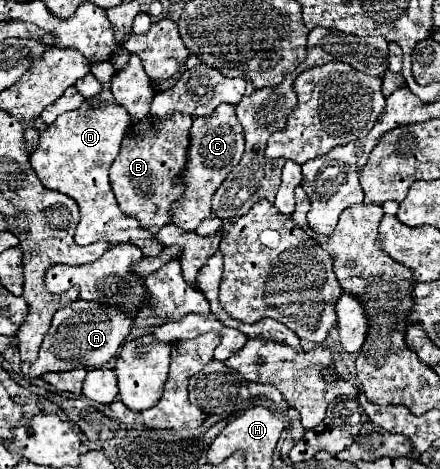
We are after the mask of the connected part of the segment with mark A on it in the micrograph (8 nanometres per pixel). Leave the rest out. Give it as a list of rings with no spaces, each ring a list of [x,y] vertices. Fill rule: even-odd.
[[[76,300],[74,304],[60,308],[54,314],[50,330],[40,346],[38,360],[30,366],[22,364],[22,374],[36,378],[44,372],[64,372],[64,370],[74,370],[78,366],[84,366],[84,368],[102,366],[112,356],[118,354],[118,348],[122,346],[130,328],[132,328],[132,318],[118,312],[116,308],[106,304]]]

